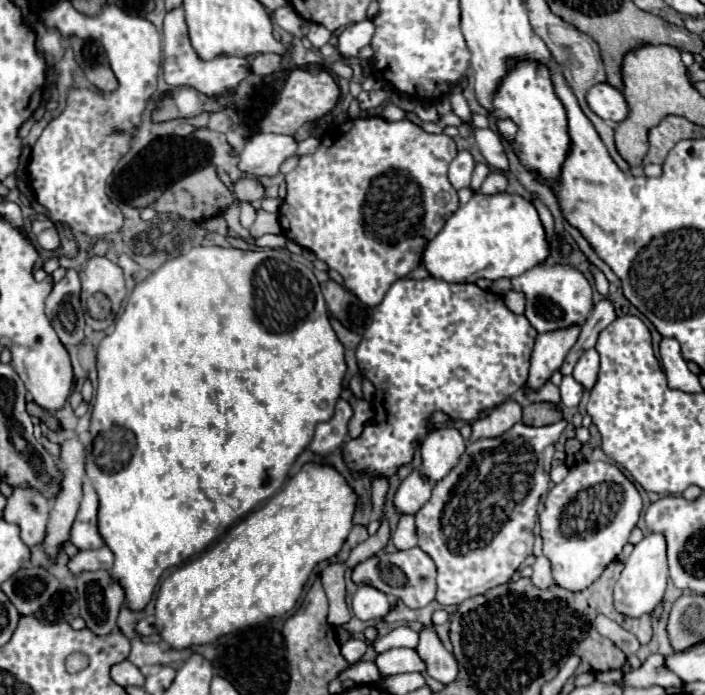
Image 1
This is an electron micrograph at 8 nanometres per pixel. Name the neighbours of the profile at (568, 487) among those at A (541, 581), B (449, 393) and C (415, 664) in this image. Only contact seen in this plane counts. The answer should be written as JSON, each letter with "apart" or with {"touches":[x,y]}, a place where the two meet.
{"A":{"touches":[550,567]},"B":"apart","C":"apart"}

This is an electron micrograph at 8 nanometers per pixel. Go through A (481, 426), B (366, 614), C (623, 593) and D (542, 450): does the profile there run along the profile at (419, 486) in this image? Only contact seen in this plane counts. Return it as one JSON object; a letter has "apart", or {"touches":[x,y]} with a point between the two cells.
{"A":"apart","B":"apart","C":"apart","D":{"touches":[426,502]}}

